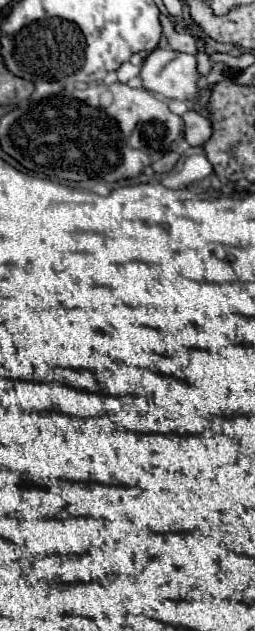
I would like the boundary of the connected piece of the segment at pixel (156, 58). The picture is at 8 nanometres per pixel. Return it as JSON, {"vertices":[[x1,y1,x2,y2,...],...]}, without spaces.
{"vertices":[[154,49,140,69,142,87,162,93,166,99,194,99,196,97,196,57,174,49]]}

